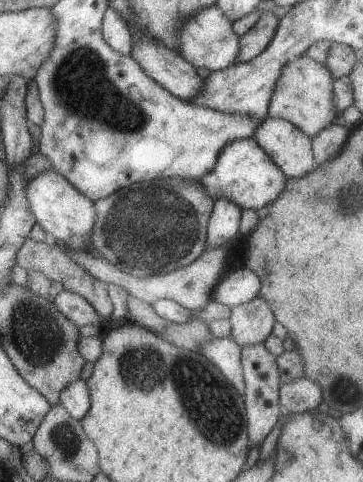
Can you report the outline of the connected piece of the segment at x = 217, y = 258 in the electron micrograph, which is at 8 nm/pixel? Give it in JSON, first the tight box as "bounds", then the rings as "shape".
{"bounds":[63,244,225,312],"shape":[[[225,244],[223,246],[217,246],[216,248],[205,248],[200,257],[194,259],[189,265],[181,267],[181,269],[176,269],[161,275],[148,275],[146,278],[133,277],[132,274],[125,273],[117,269],[114,265],[109,265],[108,261],[93,257],[93,255],[89,254],[89,251],[78,252],[75,250],[67,250],[66,248],[63,249],[79,267],[88,271],[95,279],[102,281],[104,284],[123,287],[129,295],[148,302],[161,298],[169,298],[176,301],[179,305],[186,307],[190,312],[201,311],[210,302],[212,289],[225,270]]]}

